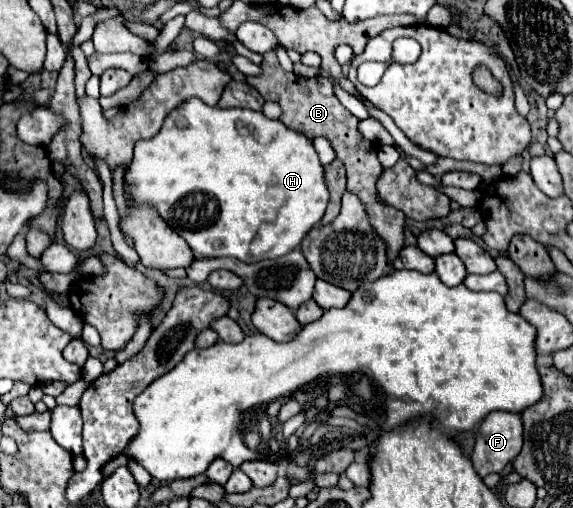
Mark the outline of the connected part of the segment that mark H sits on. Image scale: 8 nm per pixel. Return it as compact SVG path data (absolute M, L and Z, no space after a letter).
M188 100L184 106L180 106L178 110L170 112L164 126L160 128L160 132L148 140L138 140L136 148L134 148L134 160L126 172L126 182L130 184L130 194L134 198L134 202L152 202L160 216L172 226L174 232L178 232L188 246L202 254L204 258L220 258L220 256L234 256L242 262L260 262L260 260L270 260L270 258L280 258L286 256L288 252L292 252L294 248L300 248L300 242L304 240L304 236L310 232L310 228L314 224L318 224L324 216L324 210L328 206L328 186L324 180L324 166L318 160L318 154L312 146L312 140L308 136L304 136L302 132L294 130L294 128L286 128L280 120L270 120L266 118L262 112L256 110L248 110L248 108L228 108L222 110L218 106L206 106L202 104L202 100Z

